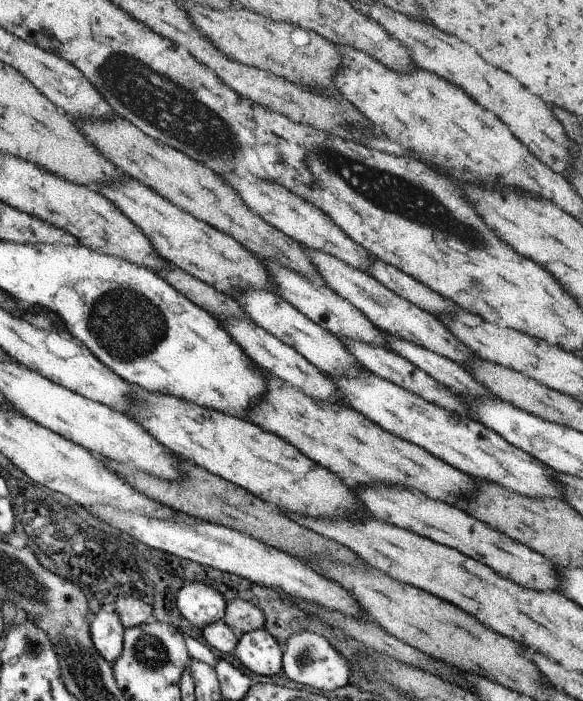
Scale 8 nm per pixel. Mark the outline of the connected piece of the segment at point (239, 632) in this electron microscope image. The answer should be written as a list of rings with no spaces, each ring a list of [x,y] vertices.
[[[232,600],[228,604],[223,621],[239,639],[246,632],[262,627],[265,623],[265,614],[246,600]]]

